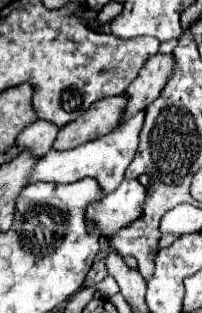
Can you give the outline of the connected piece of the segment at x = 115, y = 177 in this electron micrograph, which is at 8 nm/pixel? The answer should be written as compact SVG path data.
M138 111L128 121L120 123L110 133L106 133L94 141L88 141L88 143L78 145L78 147L68 149L68 151L58 151L58 153L48 151L48 155L44 155L36 163L36 167L30 175L30 181L72 183L72 181L78 181L82 177L94 177L100 183L100 187L104 189L104 193L112 193L120 185L120 181L124 179L124 173L136 155L142 125L144 125L144 111Z

